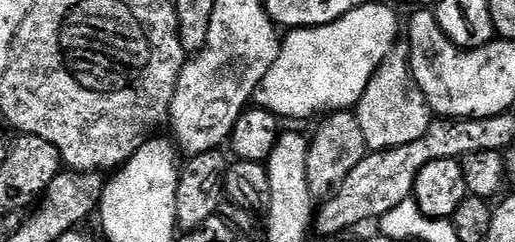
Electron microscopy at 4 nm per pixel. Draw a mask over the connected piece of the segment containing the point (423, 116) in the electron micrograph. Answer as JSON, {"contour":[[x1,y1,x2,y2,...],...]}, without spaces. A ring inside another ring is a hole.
{"contour":[[397,44,393,47,371,77,362,99,356,104,355,113,359,128,363,128,365,145,373,152,399,148,425,135,431,121,431,111,419,84,415,84,415,76,409,63,408,45]]}

